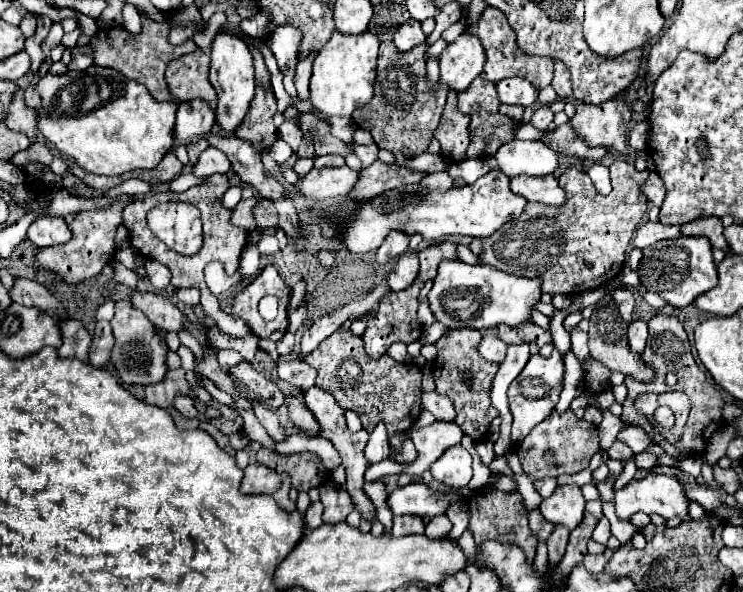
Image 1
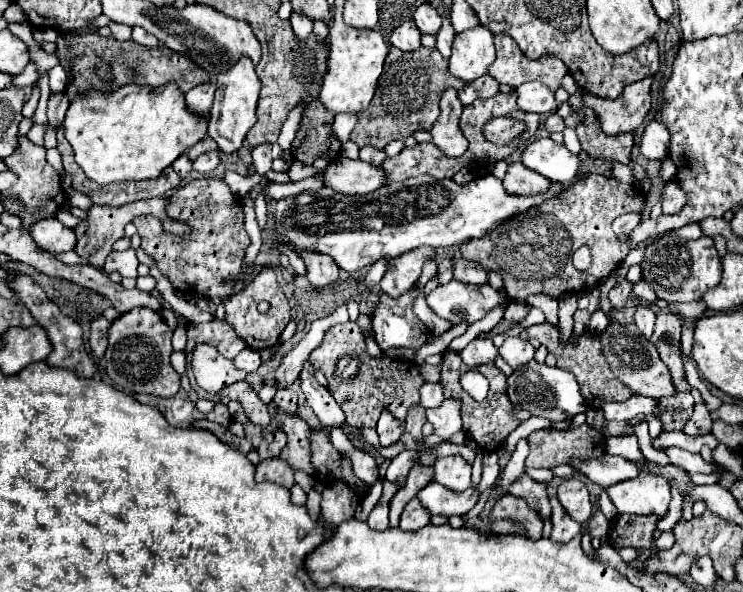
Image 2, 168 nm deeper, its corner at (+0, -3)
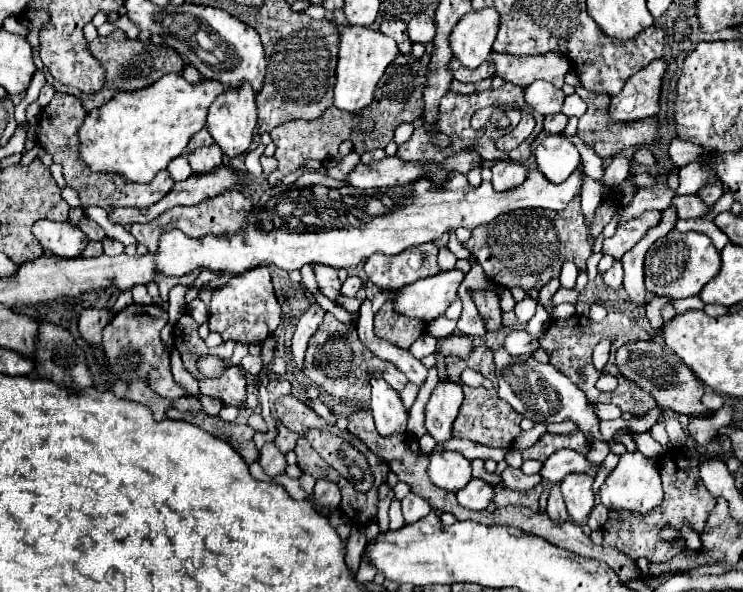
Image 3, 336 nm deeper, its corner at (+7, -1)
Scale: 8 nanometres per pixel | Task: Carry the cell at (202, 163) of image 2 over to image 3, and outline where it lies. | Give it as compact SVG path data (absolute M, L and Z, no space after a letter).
M218 144L202 146L202 148L196 148L194 152L188 152L186 158L194 172L210 172L222 164L222 150L218 148Z

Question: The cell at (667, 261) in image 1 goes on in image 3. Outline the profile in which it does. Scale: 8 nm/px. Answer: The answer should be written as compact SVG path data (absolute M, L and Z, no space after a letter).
M670 232L662 240L656 240L646 254L646 290L658 296L670 298L690 298L698 296L700 290L718 274L720 252L714 248L712 240L700 232Z

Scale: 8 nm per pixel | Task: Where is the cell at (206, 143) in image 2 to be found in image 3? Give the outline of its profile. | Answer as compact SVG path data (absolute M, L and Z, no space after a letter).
M202 128L198 134L192 136L192 140L190 140L190 144L188 144L188 152L190 152L190 150L196 150L198 146L208 146L208 144L214 144L214 140L212 140L212 136L208 134L208 130Z

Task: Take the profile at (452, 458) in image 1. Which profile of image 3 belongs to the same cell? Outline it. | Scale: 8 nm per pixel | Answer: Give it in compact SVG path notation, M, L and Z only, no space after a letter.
M444 450L430 456L428 476L434 486L456 494L472 480L472 466L460 452Z

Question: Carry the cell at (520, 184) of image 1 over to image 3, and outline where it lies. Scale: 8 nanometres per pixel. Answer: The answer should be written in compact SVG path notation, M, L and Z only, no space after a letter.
M496 162L492 166L492 186L496 192L520 186L526 180L526 168L516 162Z

